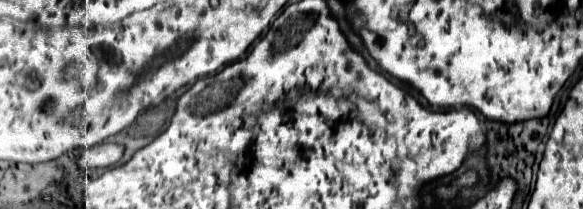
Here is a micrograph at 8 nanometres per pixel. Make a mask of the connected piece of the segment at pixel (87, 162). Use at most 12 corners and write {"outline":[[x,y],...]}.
{"outline":[[102,142],[82,154],[80,166],[106,168],[120,162],[124,146]]}

